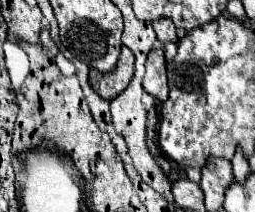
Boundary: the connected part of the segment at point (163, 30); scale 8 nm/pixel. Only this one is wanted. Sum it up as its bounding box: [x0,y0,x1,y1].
[152,19,178,61]

